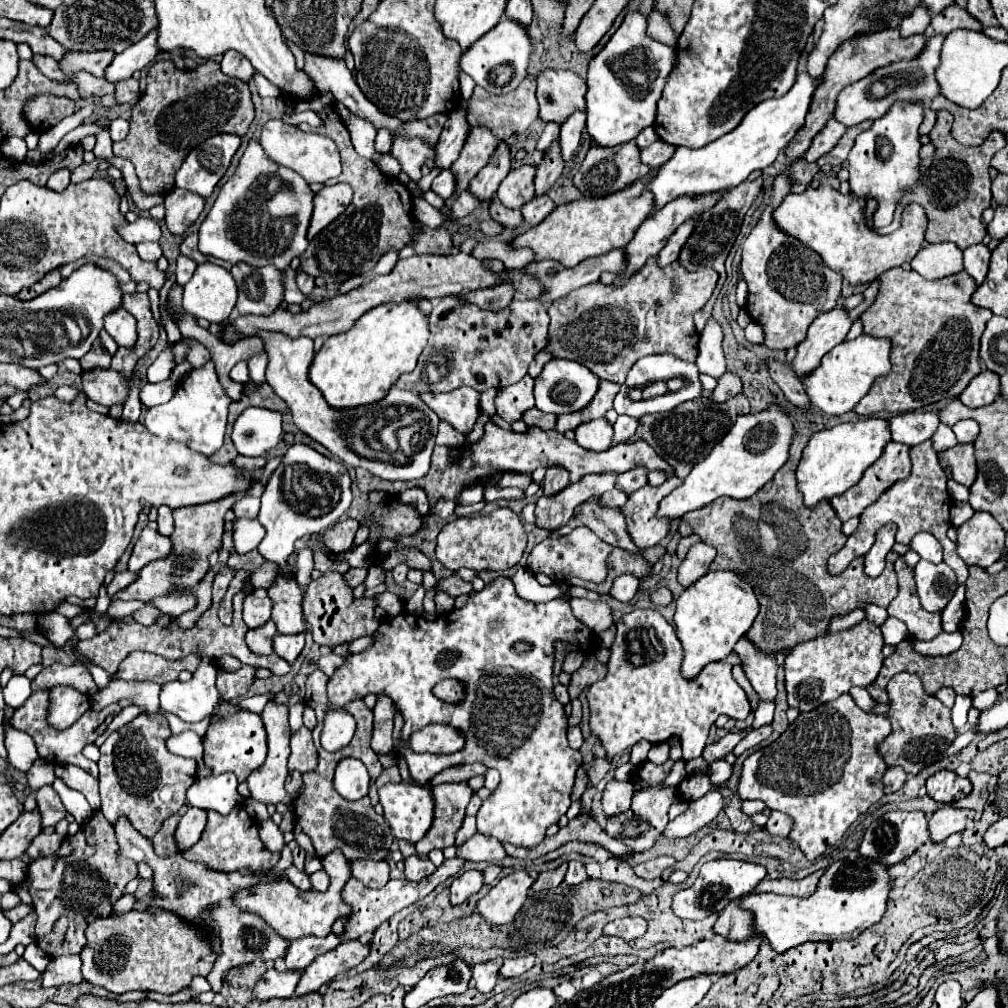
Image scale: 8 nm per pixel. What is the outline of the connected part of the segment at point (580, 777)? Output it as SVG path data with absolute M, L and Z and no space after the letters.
M579 768L579 770L577 770L577 778L575 778L575 786L573 786L571 800L579 800L579 798L581 798L585 792L585 788L587 788L587 782L589 782L589 778L587 778L585 768Z

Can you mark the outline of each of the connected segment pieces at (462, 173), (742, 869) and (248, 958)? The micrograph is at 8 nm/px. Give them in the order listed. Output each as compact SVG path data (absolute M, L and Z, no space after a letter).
M471 128L471 134L461 150L461 156L451 166L451 172L453 172L455 182L457 182L455 196L459 196L461 192L465 192L469 188L469 182L489 162L497 144L499 144L499 138L495 138L489 130Z
M729 858L705 862L701 866L701 872L699 872L695 884L691 888L685 888L683 892L675 894L673 910L679 918L691 918L691 920L707 918L709 914L713 914L713 910L721 912L729 904L729 900L735 900L735 898L745 896L747 892L751 892L765 876L767 876L765 866L753 864L753 862L729 860Z
M231 900L215 904L209 910L209 914L215 920L215 928L219 930L221 948L223 948L213 970L207 974L207 980L211 982L213 992L221 990L225 970L229 970L233 966L243 966L243 964L249 964L255 960L275 960L275 958L283 956L287 946L289 946L289 940L279 938L279 934L275 934L275 930L271 930L271 926L267 926L261 918L255 918L255 914L243 914L241 910L235 910Z

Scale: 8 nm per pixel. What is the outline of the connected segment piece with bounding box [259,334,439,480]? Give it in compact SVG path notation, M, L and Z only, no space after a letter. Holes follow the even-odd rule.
M259 334L259 338L267 342L267 382L287 402L293 422L301 432L323 444L345 464L365 468L383 480L419 480L429 472L439 418L417 394L393 386L387 398L371 406L337 410L327 404L321 390L309 380L309 366L315 358L311 338L287 338L283 334ZM369 426L379 426L379 430ZM403 428L409 430L409 442L399 442L397 438L397 430Z

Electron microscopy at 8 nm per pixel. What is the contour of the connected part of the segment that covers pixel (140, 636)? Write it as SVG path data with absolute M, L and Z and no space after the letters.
M223 564L223 566L219 568L219 572L217 572L215 578L213 578L213 600L211 600L211 606L201 614L201 618L195 622L193 628L183 630L183 628L179 626L179 620L173 618L173 616L169 616L169 614L161 614L151 626L143 626L143 624L139 624L139 622L135 622L133 616L115 618L115 620L111 620L109 628L105 628L105 630L103 630L101 634L97 634L95 638L79 642L79 644L77 644L77 652L79 652L83 658L87 658L89 662L99 664L101 668L105 668L109 674L117 672L121 660L127 658L127 654L131 654L133 650L153 652L153 654L159 654L159 656L163 656L163 658L167 658L167 660L179 660L179 658L187 656L189 652L199 652L201 656L215 658L215 660L221 658L221 656L225 656L225 654L231 654L231 656L239 658L243 664L253 664L253 666L257 666L257 668L269 668L269 670L271 670L273 674L277 674L277 676L287 674L287 672L291 670L291 666L289 666L287 660L283 660L283 658L277 656L277 654L271 654L271 656L255 654L255 652L251 652L249 646L245 644L245 632L247 632L249 628L247 628L247 624L243 622L241 612L243 612L245 596L247 596L247 592L249 592L247 588L241 590L233 597L233 626L221 624L221 620L219 620L219 616L217 616L219 602L221 602L223 594L227 592L227 586L229 586L229 582L233 580L235 574L237 574L237 570L229 568L227 564Z

